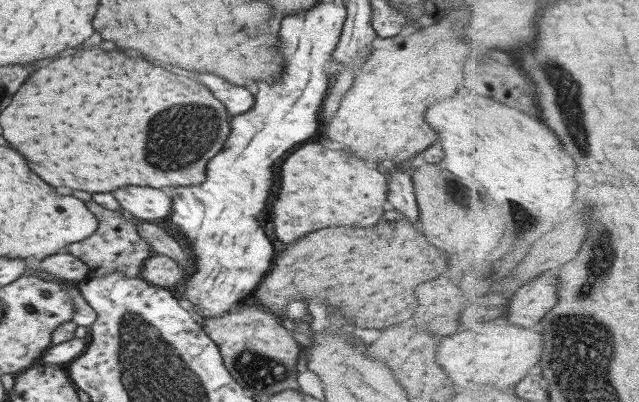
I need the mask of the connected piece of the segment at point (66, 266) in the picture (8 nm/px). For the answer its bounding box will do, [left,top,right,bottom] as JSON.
[34,252,89,283]

